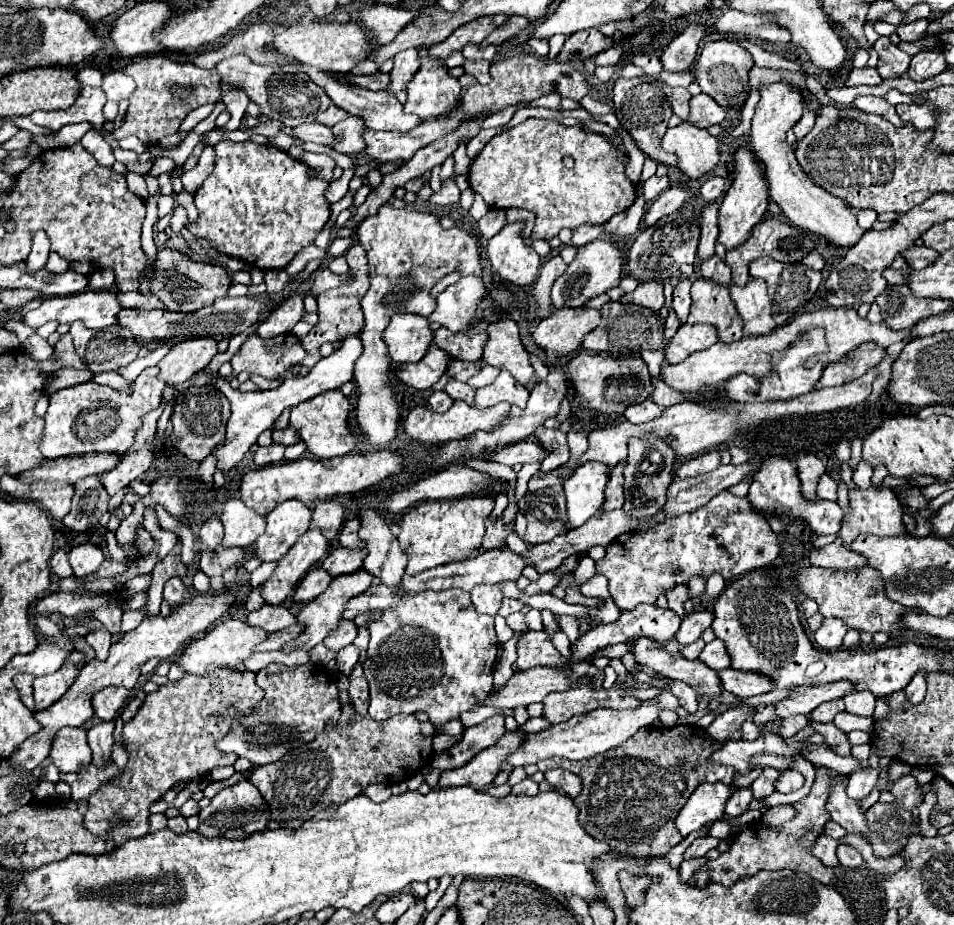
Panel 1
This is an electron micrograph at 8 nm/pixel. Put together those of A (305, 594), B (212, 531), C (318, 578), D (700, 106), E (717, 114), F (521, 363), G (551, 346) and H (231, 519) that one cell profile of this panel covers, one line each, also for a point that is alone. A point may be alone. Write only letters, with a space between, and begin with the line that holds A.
A C
B
D E
F
G
H

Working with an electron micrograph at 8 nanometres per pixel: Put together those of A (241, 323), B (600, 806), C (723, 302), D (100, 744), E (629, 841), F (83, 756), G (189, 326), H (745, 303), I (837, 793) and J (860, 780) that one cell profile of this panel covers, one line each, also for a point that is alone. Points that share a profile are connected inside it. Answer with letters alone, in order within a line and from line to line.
A G
B E
C
D
F
H
I
J

